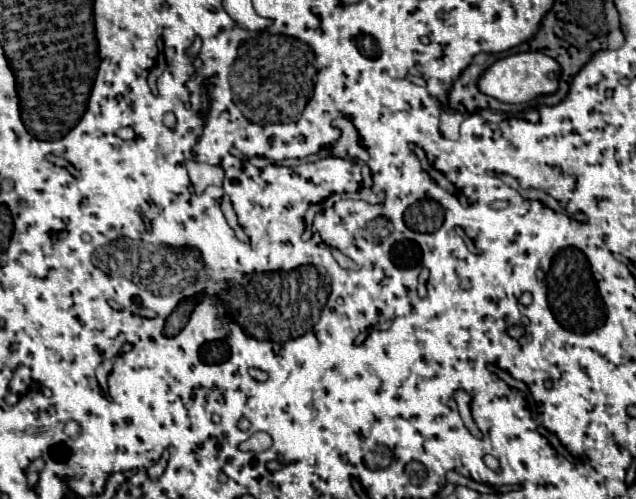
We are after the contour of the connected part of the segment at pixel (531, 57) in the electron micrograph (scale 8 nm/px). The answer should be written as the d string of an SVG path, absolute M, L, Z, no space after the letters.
M526 51L526 53L514 53L504 59L494 61L480 77L478 77L478 89L504 103L524 103L530 101L538 95L554 93L558 87L558 77L560 77L560 67L554 59L550 59L544 53L538 51Z

